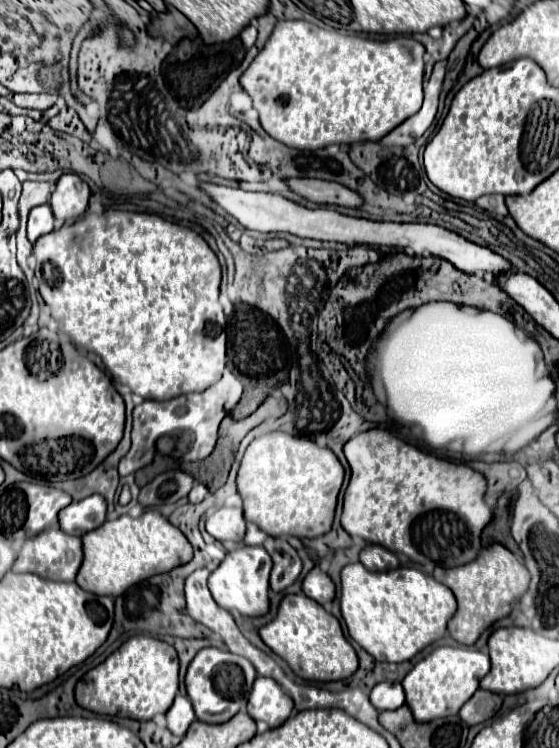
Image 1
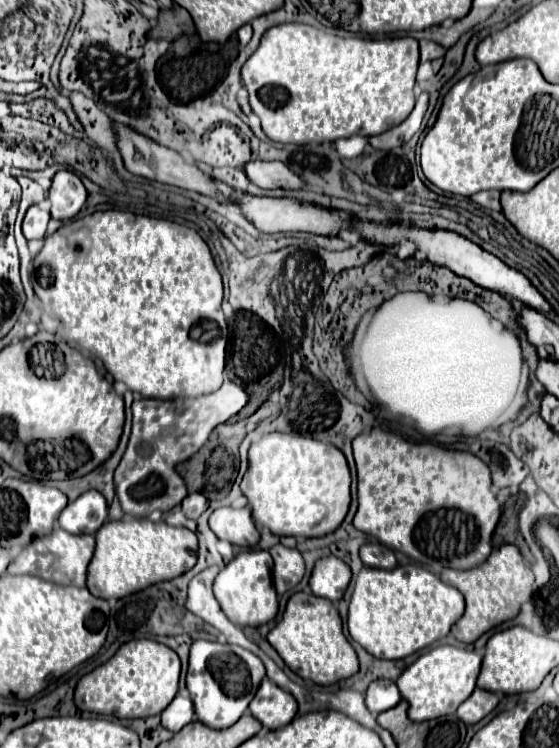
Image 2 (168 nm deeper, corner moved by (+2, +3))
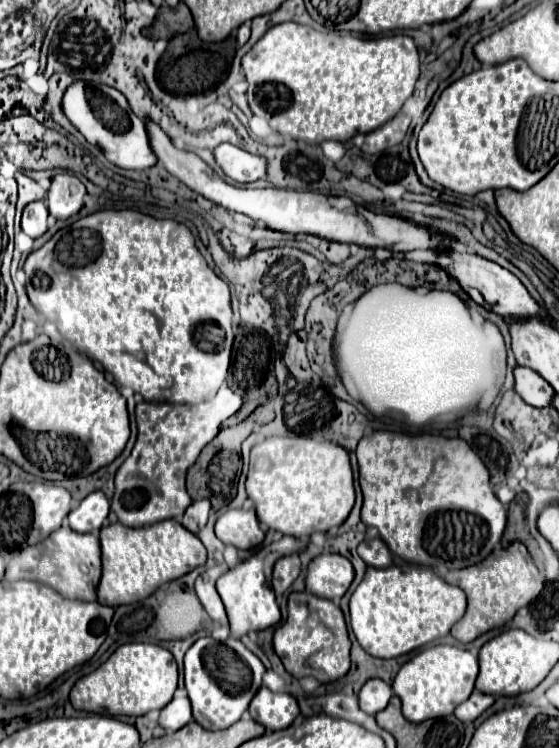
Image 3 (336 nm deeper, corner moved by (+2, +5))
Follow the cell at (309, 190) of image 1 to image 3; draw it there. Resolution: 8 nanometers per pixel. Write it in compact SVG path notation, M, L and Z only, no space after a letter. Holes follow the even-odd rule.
M221 143L215 149L215 159L225 171L225 175L235 179L237 183L253 183L257 179L267 177L269 163L265 157L247 153L231 143Z

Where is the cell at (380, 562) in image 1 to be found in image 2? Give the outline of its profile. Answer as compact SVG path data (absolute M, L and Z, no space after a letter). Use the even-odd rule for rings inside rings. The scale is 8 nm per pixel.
M365 543L361 547L361 561L367 567L379 567L379 569L393 569L397 565L395 553L379 543Z

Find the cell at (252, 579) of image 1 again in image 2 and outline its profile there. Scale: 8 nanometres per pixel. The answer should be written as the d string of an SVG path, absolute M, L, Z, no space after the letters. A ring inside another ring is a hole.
M263 549L243 551L231 563L227 563L213 583L213 593L225 611L225 615L239 627L259 627L275 619L279 611L277 593L271 581L271 555Z

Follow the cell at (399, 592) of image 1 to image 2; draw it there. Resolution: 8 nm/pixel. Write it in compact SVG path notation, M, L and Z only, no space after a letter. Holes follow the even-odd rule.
M399 565L391 571L363 567L349 603L349 633L367 653L377 659L403 659L445 637L451 625L455 625L455 621L463 615L463 611L463 595L455 587L443 583L437 575L419 565Z

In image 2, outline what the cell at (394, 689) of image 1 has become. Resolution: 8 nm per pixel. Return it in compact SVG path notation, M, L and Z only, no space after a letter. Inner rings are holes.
M379 679L379 681L373 681L367 687L365 705L375 715L379 715L379 713L395 707L399 701L401 701L401 693L399 693L399 689L397 689L397 685L393 681Z

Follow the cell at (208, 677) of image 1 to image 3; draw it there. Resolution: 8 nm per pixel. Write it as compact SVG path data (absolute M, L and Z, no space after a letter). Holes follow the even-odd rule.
M211 637L197 639L185 653L185 687L193 705L193 719L209 731L231 727L247 711L263 683L263 675L265 665L239 639L229 637L225 643Z

